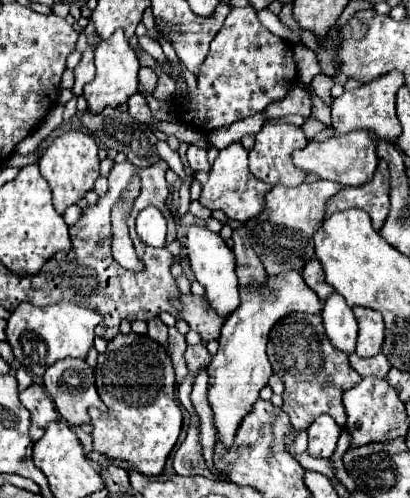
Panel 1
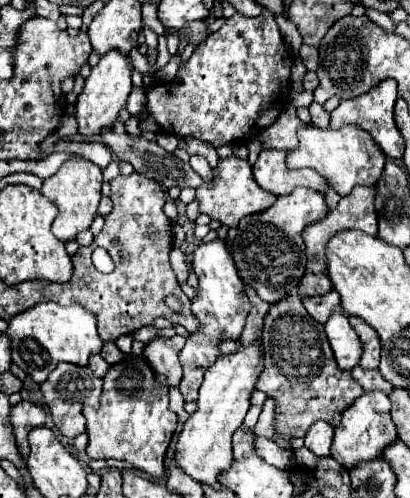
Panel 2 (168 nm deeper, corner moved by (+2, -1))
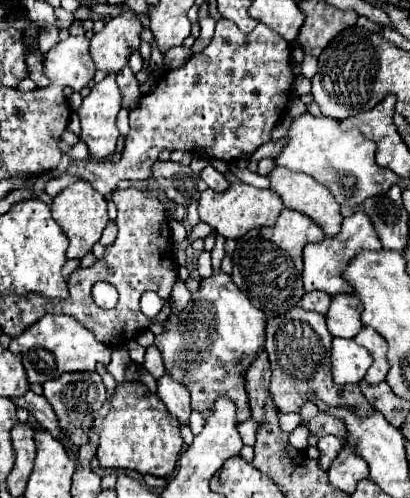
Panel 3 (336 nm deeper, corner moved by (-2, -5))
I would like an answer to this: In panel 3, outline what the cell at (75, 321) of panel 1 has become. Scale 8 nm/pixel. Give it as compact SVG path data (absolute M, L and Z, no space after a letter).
M44 314L36 324L26 328L20 336L14 336L10 350L22 356L22 364L28 374L28 382L44 384L52 378L58 378L62 372L84 372L94 370L96 364L110 362L110 348L94 338L94 334L84 328L70 314Z

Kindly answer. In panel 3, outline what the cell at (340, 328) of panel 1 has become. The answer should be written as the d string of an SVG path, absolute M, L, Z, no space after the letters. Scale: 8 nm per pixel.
M334 338L332 342L332 376L336 384L356 384L364 378L366 370L372 364L372 356L368 350L354 342L354 338Z

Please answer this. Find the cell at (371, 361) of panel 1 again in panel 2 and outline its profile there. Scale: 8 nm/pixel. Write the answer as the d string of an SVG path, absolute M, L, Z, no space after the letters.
M356 366L352 370L352 376L358 380L358 384L368 392L368 390L380 390L386 396L394 390L394 386L390 382L384 380L384 376L380 374L380 370L364 370L360 366Z

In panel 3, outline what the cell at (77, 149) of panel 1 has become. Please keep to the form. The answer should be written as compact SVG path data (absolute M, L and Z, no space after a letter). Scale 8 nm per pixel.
M76 180L68 188L64 188L52 202L52 218L58 222L62 232L68 236L70 244L66 250L68 258L82 258L86 252L92 250L92 246L100 240L102 230L108 224L106 214L106 200L104 196L86 180Z

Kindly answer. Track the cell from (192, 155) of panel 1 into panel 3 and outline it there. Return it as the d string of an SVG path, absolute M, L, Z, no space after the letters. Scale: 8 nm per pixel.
M206 166L202 172L200 172L200 178L208 184L208 188L212 188L212 190L224 190L224 186L228 184L226 180L224 180L224 176L214 168L214 166Z

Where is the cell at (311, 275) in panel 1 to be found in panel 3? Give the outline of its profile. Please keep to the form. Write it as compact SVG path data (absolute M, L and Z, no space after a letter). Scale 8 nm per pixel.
M312 290L312 292L306 292L300 300L300 306L304 310L314 310L314 312L320 312L320 314L326 314L328 310L328 302L332 300L330 294L322 292L322 290Z

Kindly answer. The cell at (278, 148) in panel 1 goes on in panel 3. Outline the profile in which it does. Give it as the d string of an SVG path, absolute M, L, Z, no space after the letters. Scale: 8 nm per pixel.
M274 166L274 170L268 174L268 178L270 178L272 192L276 192L282 198L282 202L284 202L286 208L308 214L312 220L316 220L322 226L322 230L326 232L326 236L332 236L332 234L338 234L340 232L340 222L342 222L340 206L334 200L332 192L324 184L320 184L318 180L314 180L308 174L292 172L292 170L282 168L282 166Z

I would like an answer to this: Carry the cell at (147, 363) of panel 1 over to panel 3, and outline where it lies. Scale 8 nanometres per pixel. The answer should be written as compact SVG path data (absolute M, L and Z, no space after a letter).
M122 382L110 400L110 412L104 418L96 418L92 430L100 436L96 458L100 468L130 468L140 474L152 474L168 478L182 448L182 436L178 420L170 416L168 408L156 394L152 394L144 382Z

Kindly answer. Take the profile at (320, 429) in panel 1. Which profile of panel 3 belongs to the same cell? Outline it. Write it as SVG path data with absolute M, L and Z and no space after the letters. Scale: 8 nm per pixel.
M322 436L318 440L318 450L320 450L318 462L320 462L320 468L322 470L328 470L330 468L332 460L336 458L336 454L338 454L338 450L342 446L344 446L344 442L340 438L336 438L336 436Z

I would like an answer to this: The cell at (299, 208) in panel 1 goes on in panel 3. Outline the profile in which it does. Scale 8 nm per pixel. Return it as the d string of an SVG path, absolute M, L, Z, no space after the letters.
M284 208L276 218L274 226L254 228L246 232L232 254L234 270L232 280L250 298L250 302L260 308L268 318L288 312L304 296L302 284L302 248L308 242L322 242L324 230L306 214L298 210Z

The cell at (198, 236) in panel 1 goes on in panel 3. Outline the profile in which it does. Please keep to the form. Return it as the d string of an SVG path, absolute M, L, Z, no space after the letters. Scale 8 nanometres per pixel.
M220 270L210 278L204 278L200 290L192 294L192 308L188 310L188 314L182 314L182 324L172 326L170 322L166 322L164 326L166 330L156 336L156 346L162 352L166 370L172 370L172 376L180 378L180 382L188 386L192 408L208 416L208 410L212 408L216 396L228 394L236 402L238 422L250 418L244 372L256 356L256 350L264 346L264 312L254 308L248 296L240 292L238 286L232 282L232 278Z

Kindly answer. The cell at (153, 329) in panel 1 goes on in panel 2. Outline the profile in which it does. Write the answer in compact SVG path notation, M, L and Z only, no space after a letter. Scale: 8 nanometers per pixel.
M174 336L174 338L154 338L146 344L144 358L148 358L148 364L152 370L156 370L156 378L164 382L168 388L176 388L182 380L182 368L178 360L178 352L182 344L186 342L186 336Z

